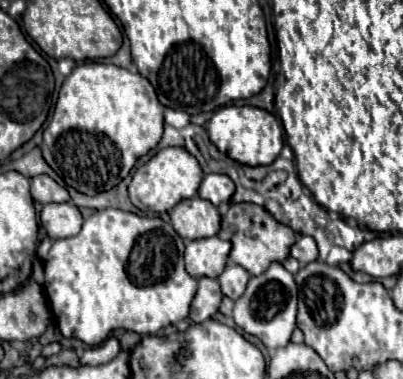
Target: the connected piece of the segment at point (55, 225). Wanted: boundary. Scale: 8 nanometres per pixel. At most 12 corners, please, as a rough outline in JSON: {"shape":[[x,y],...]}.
{"shape":[[47,203],[41,225],[53,241],[81,231],[79,209]]}

